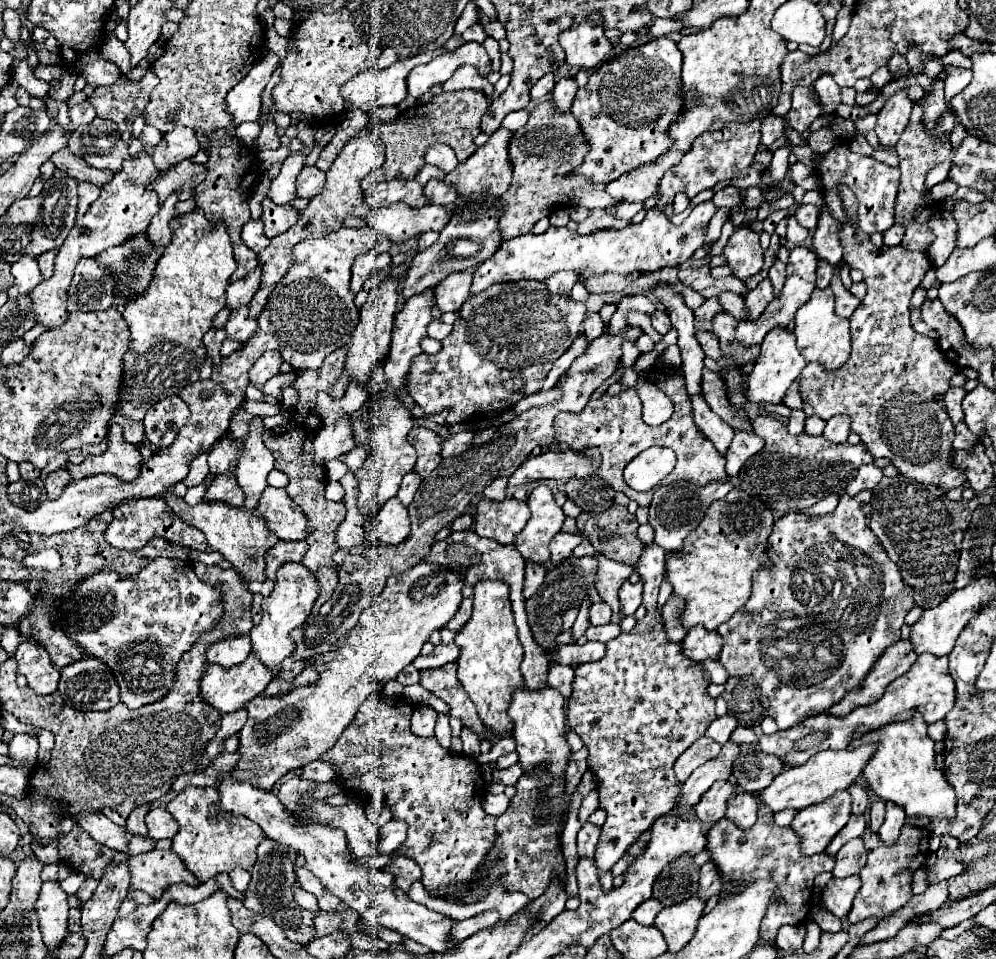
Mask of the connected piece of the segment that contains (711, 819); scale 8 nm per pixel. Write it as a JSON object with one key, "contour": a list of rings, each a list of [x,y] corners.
{"contour":[[[722,780],[722,782],[716,782],[712,784],[712,788],[702,796],[702,800],[694,806],[696,810],[696,816],[702,820],[702,822],[708,822],[708,824],[714,824],[716,820],[724,818],[724,812],[726,812],[726,802],[728,798],[734,794],[736,790],[736,784],[728,782],[728,780]]]}

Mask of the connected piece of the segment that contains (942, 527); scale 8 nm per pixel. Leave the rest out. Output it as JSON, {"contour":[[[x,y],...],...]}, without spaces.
{"contour":[[[904,476],[882,478],[874,486],[870,528],[888,552],[888,558],[898,564],[902,580],[914,588],[914,606],[924,610],[934,608],[954,592],[962,536],[978,506],[978,498],[954,502],[946,498],[940,488],[920,484]]]}

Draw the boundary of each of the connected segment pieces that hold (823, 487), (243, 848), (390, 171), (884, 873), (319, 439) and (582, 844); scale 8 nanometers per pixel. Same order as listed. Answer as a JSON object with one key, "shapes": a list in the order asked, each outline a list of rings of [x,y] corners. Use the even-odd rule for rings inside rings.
{"shapes":[[[[758,416],[756,420],[752,420],[752,428],[758,436],[766,440],[766,444],[740,468],[738,482],[742,490],[762,500],[764,504],[768,504],[768,508],[776,512],[806,510],[830,494],[840,494],[858,474],[858,468],[862,464],[874,464],[878,468],[890,464],[890,460],[886,458],[876,460],[872,454],[868,454],[862,442],[850,446],[848,442],[832,444],[824,440],[824,436],[792,436],[786,426],[772,416]]],[[[188,786],[168,804],[166,810],[180,822],[180,832],[172,838],[172,850],[200,882],[206,882],[220,872],[230,872],[236,866],[244,870],[254,866],[258,858],[256,848],[266,836],[256,824],[252,824],[252,820],[222,812],[216,788]]],[[[458,90],[458,92],[442,92],[440,96],[434,96],[424,106],[412,106],[390,122],[372,122],[370,124],[372,132],[376,132],[386,146],[386,162],[380,168],[376,168],[372,174],[368,174],[362,180],[360,188],[366,192],[372,184],[380,180],[414,178],[416,172],[424,166],[424,152],[432,144],[452,146],[458,162],[466,162],[476,150],[474,138],[480,134],[480,118],[484,116],[486,108],[488,108],[488,100],[482,92]]],[[[910,824],[904,826],[904,830],[900,832],[900,838],[890,846],[884,844],[880,836],[872,830],[866,830],[862,838],[868,850],[868,862],[860,870],[862,888],[848,914],[848,920],[852,924],[862,922],[870,916],[878,916],[882,920],[884,916],[900,910],[912,898],[912,874],[924,866],[928,858],[928,842],[930,842],[930,834],[926,828],[916,828]]],[[[342,414],[332,426],[322,426],[314,440],[314,462],[326,464],[332,458],[340,458],[356,446],[352,432],[352,416]]],[[[586,822],[580,832],[578,832],[578,854],[584,858],[584,856],[594,856],[594,850],[596,850],[596,844],[598,844],[598,838],[600,838],[600,828]]]]}

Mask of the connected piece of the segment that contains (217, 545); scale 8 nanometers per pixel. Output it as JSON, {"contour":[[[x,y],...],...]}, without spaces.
{"contour":[[[166,492],[162,496],[166,504],[172,508],[172,512],[182,518],[186,524],[202,530],[208,538],[208,546],[216,552],[220,552],[232,566],[234,570],[244,578],[244,580],[266,580],[264,572],[264,552],[268,552],[280,538],[272,534],[268,524],[264,524],[264,518],[256,516],[252,510],[244,508],[232,508],[230,504],[224,502],[200,502],[196,506],[188,506],[184,498],[178,498],[172,492]]]}

